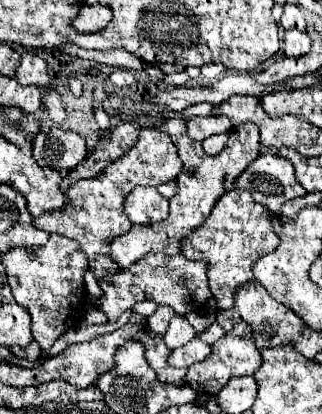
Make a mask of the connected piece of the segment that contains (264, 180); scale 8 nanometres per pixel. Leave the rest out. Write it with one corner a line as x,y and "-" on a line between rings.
260,154
234,184
246,188
270,212
278,212
286,200
306,194
294,178
292,162
276,154

